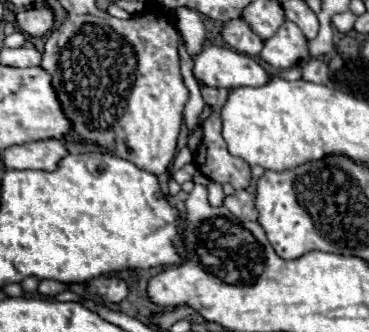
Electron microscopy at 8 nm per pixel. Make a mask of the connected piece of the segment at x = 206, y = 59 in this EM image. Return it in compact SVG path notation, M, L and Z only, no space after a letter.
M204 46L192 56L192 74L204 86L238 88L260 86L268 82L266 70L250 56L240 54L228 46Z

